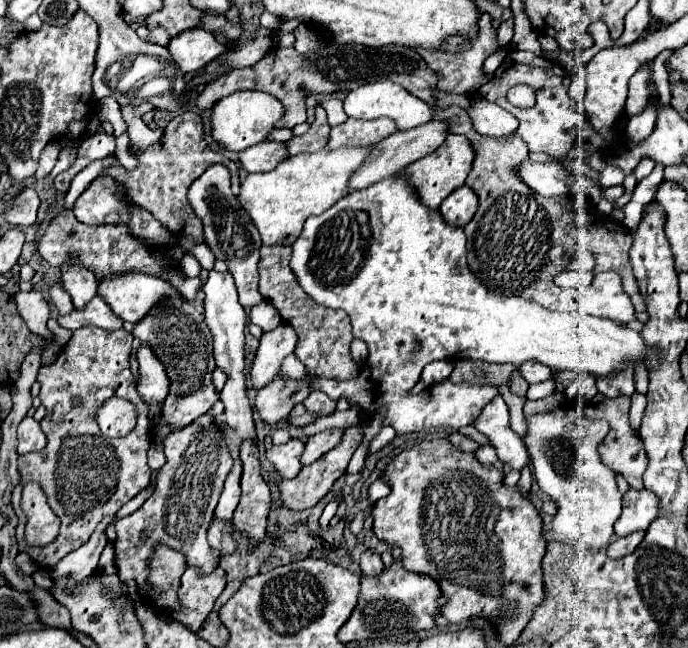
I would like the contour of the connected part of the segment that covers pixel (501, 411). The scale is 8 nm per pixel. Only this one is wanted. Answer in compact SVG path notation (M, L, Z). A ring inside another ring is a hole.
M500 394L496 398L492 398L488 402L488 406L484 406L482 416L474 418L472 426L478 432L482 432L484 436L488 436L488 440L496 448L498 458L502 462L512 464L512 468L516 468L516 470L522 470L522 466L528 464L526 446L510 430L510 424L508 424L508 406L506 406L506 402L504 402L504 398Z

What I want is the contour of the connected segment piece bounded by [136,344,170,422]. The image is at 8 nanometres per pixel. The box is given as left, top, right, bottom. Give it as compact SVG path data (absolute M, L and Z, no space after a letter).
M142 344L136 350L136 360L140 364L140 380L136 384L136 390L138 390L140 398L150 406L150 420L154 422L158 416L160 404L168 396L170 380L168 380L164 364L158 360L154 350L150 350L150 346Z

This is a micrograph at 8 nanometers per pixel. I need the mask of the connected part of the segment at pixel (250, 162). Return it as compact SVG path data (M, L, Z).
M274 140L254 144L238 156L240 164L248 172L270 172L286 158L290 158L290 154L286 150L286 142L274 142Z

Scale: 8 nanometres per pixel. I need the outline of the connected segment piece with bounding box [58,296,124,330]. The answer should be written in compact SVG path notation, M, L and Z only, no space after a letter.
M92 298L84 310L72 310L68 316L60 316L58 324L68 330L78 330L82 326L98 326L102 330L118 330L122 328L122 320L102 302L102 298Z

